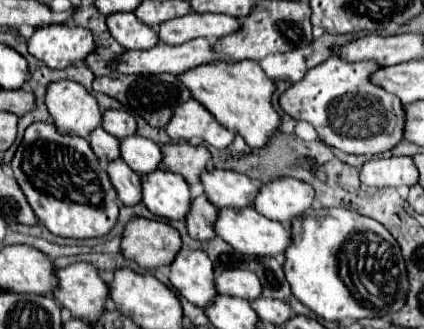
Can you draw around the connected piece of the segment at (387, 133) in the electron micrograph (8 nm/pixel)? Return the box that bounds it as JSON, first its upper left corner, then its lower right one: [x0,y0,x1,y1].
[280,57,404,155]

